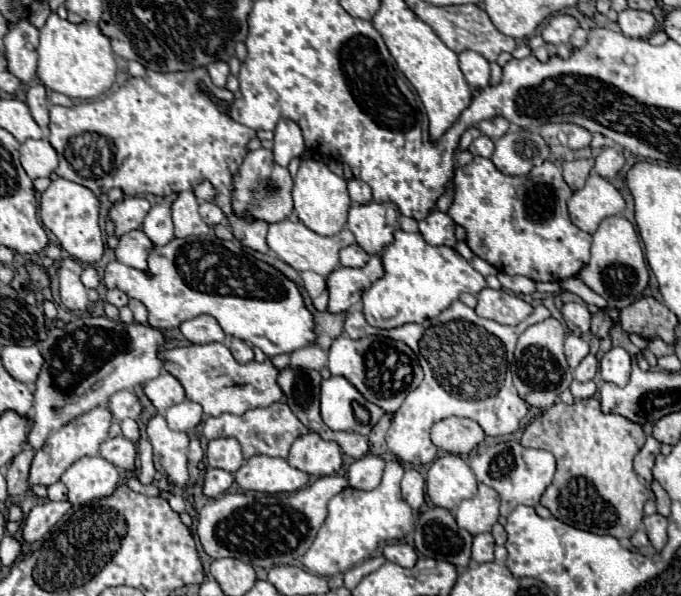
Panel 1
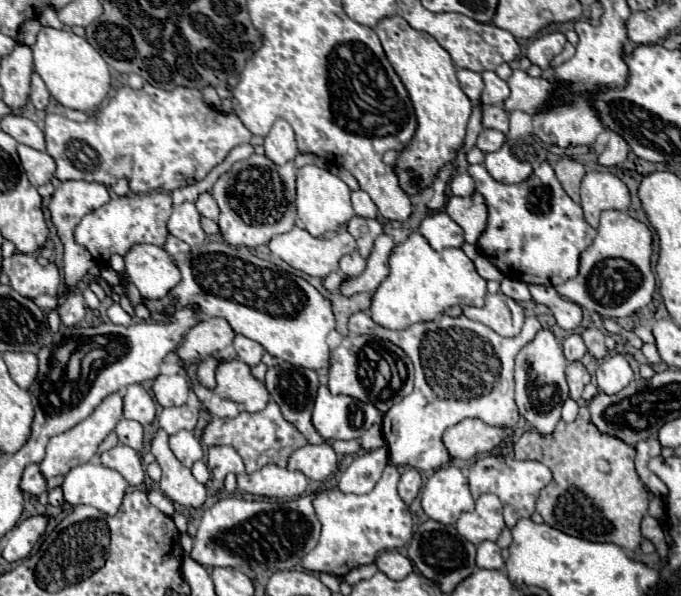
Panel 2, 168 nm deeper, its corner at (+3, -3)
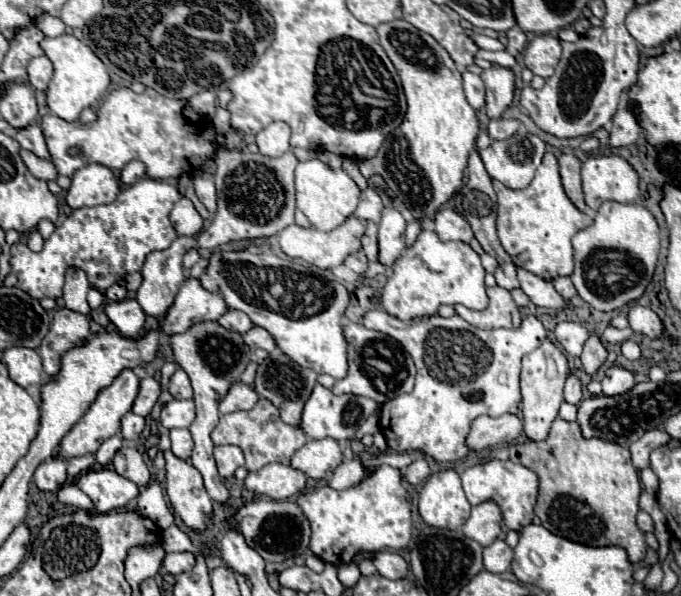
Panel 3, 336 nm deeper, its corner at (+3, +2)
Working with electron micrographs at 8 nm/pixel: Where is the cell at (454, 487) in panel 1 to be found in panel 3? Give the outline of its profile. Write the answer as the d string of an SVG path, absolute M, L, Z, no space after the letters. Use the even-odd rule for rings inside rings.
M454 468L440 470L426 480L420 490L418 510L422 520L436 528L460 528L468 520L470 504Z

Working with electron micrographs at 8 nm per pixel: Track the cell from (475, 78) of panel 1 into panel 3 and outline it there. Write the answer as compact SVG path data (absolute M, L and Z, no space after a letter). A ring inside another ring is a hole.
M466 70L466 72L462 72L462 80L464 80L466 100L470 102L470 106L474 110L480 110L484 106L484 84L482 84L482 78Z

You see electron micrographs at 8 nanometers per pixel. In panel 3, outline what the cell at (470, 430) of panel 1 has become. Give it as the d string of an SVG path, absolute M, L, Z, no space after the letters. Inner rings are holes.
M504 414L500 418L478 416L470 426L466 446L470 450L480 452L490 446L512 444L520 434L522 434L522 422L514 414Z

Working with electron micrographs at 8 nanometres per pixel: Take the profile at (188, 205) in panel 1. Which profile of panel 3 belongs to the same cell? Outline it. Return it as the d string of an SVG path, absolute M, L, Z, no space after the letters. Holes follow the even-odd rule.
M180 198L172 212L170 212L170 222L174 226L174 230L182 236L196 236L200 234L202 226L204 226L204 220L200 218L200 214L196 212L194 204L188 200L188 198Z

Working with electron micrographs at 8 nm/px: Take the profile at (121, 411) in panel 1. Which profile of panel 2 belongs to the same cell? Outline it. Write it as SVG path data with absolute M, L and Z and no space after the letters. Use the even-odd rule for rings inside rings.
M128 385L124 393L124 417L148 425L154 421L154 415L156 405L152 401L152 395L142 385Z

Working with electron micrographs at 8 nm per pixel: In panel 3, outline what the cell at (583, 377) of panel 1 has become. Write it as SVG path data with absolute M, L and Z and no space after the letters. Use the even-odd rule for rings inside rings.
M572 372L566 378L564 400L570 402L570 404L580 404L580 400L582 400L582 384L580 384L580 378L576 374L572 374Z

